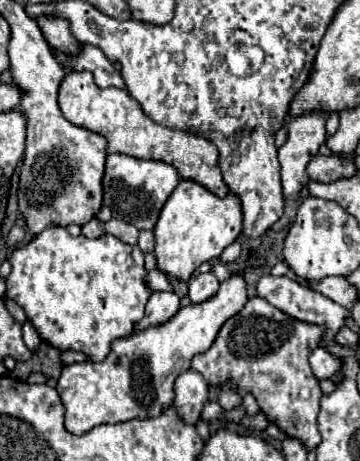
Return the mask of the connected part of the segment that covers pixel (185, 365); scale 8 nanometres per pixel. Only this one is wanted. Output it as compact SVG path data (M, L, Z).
M239 274L221 282L219 292L203 304L189 304L181 308L169 322L135 332L129 338L111 342L111 352L103 362L75 362L63 366L57 380L57 392L65 404L65 428L83 436L99 424L117 424L133 418L159 416L175 398L175 378L189 370L195 354L205 352L215 342L219 328L233 312L239 312L247 300L245 282Z

